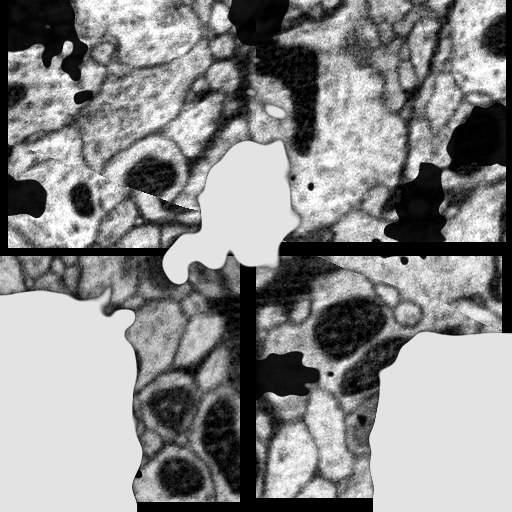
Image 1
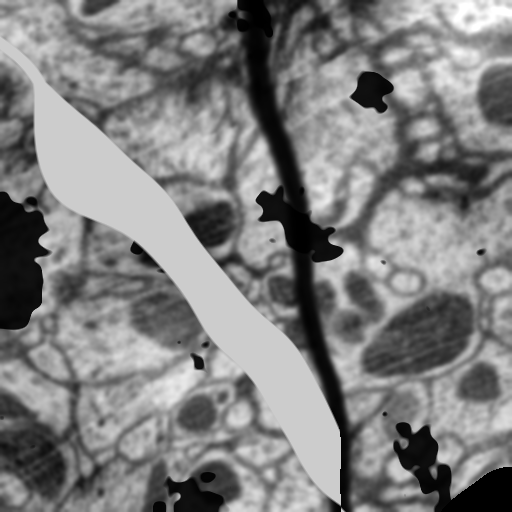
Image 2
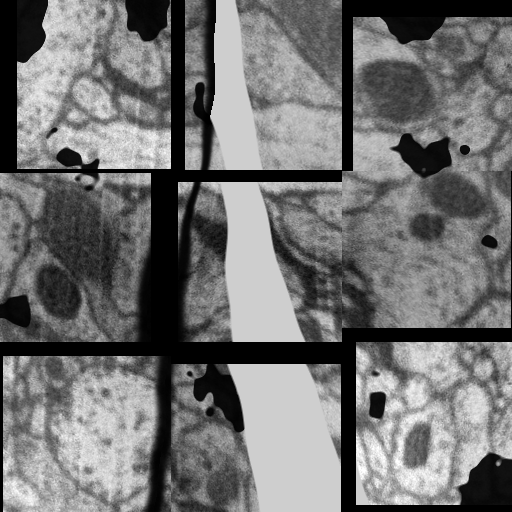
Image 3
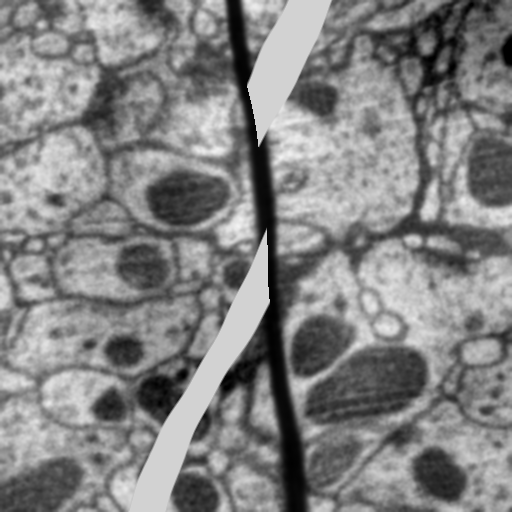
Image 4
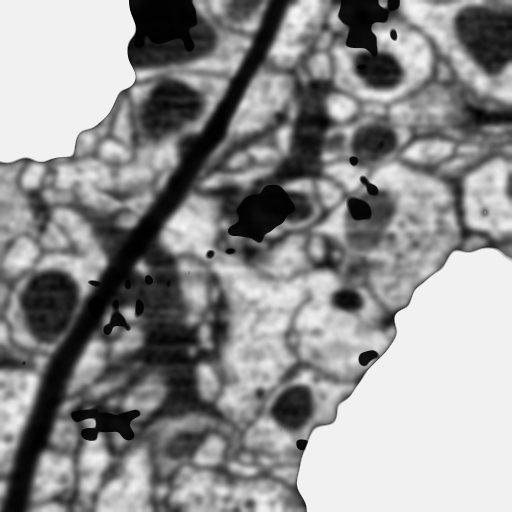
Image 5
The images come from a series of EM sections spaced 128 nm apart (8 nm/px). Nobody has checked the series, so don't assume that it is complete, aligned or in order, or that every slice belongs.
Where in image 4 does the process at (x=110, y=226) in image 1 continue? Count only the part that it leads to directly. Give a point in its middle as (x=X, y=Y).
(x=110, y=221)

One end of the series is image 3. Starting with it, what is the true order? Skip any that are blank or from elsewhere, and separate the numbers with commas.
3, 5, 2, 4, 1

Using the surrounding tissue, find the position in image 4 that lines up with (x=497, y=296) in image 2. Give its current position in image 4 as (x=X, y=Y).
(x=457, y=366)

